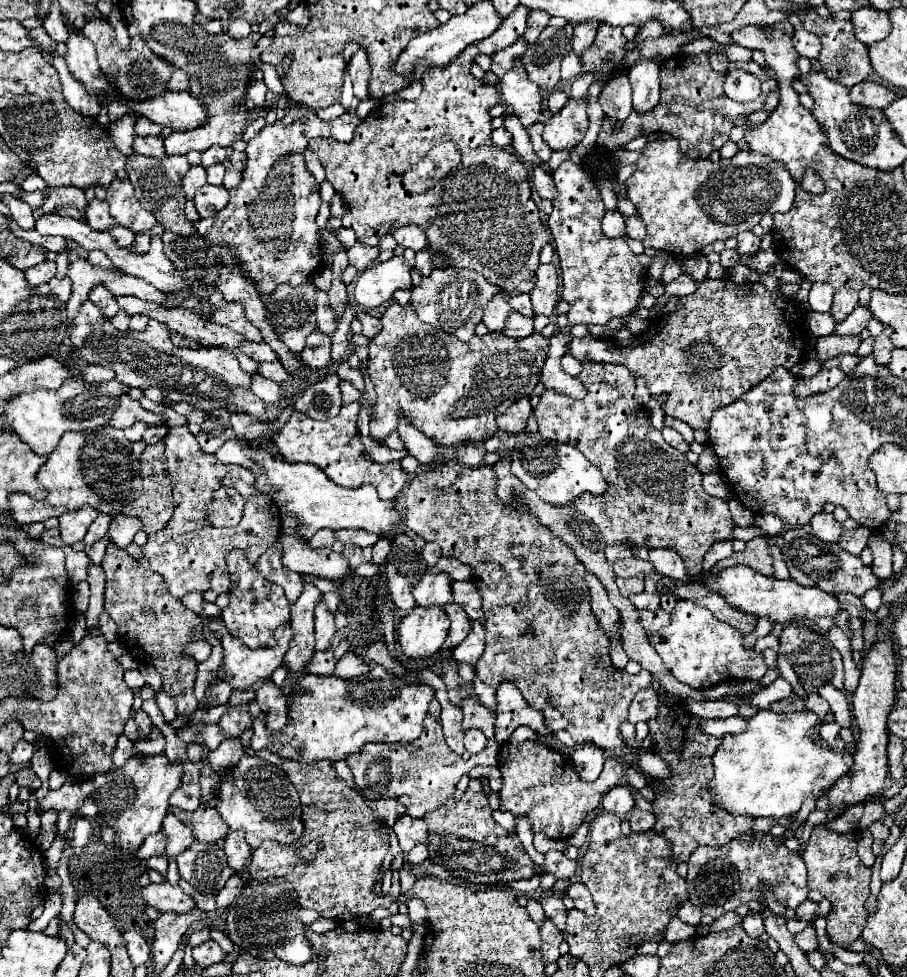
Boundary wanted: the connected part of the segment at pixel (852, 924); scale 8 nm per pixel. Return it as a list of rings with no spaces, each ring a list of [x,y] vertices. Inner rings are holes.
[[[824,824],[814,826],[808,844],[802,850],[802,860],[808,868],[808,886],[818,890],[824,898],[830,900],[832,910],[826,916],[828,936],[836,946],[850,946],[860,938],[864,920],[868,918],[866,900],[870,896],[870,868],[866,868],[856,854],[856,836],[836,834],[826,830]]]

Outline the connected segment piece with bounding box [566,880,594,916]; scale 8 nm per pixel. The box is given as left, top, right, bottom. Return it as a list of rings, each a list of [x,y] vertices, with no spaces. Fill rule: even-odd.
[[[578,880],[572,882],[572,884],[566,888],[566,894],[574,900],[574,904],[576,904],[578,910],[582,910],[582,912],[588,914],[588,916],[594,914],[594,902],[592,902],[592,896],[590,896],[588,888],[586,888],[582,882],[578,882]]]

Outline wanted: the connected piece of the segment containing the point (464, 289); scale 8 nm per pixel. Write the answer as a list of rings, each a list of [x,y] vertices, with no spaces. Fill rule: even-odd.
[[[440,268],[432,270],[428,276],[422,278],[418,286],[412,288],[412,304],[416,306],[416,314],[420,320],[426,324],[432,324],[434,328],[440,328],[448,334],[454,334],[460,340],[470,340],[474,334],[474,328],[482,322],[482,314],[486,304],[492,300],[492,296],[504,296],[504,300],[512,306],[512,310],[524,314],[524,316],[534,316],[530,296],[520,294],[512,296],[498,288],[496,284],[490,284],[482,274],[474,270],[456,270],[456,268]]]

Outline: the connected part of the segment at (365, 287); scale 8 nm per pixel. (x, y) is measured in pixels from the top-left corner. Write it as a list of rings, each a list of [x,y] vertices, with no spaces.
[[[394,256],[386,262],[376,262],[366,268],[354,284],[354,300],[364,308],[376,308],[388,302],[396,288],[408,288],[410,266],[404,256]]]

